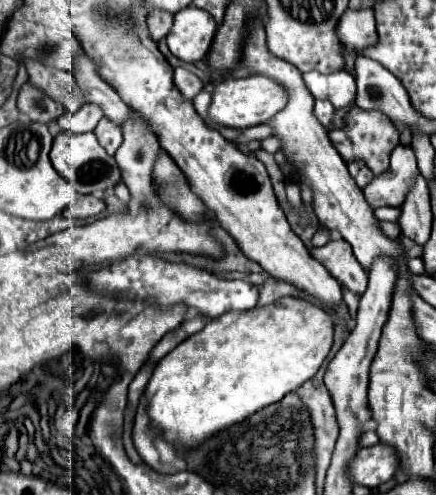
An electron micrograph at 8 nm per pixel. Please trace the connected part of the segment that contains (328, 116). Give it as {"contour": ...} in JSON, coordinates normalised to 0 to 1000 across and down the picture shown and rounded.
{"contour":[[[725,204],[720,212],[720,236],[743,253],[743,257],[757,257],[761,248],[761,236],[766,236],[766,216],[757,204]]]}

